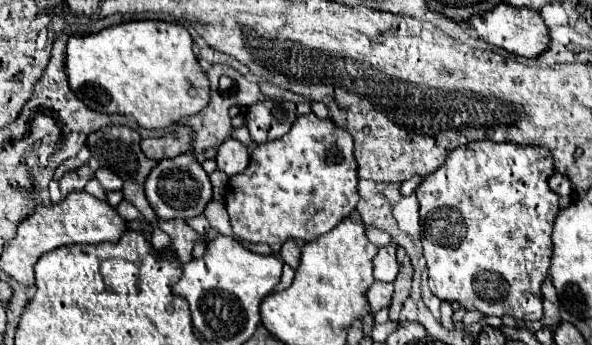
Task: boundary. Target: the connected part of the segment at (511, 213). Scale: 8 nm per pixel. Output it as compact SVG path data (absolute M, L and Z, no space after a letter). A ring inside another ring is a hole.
M484 139L452 151L444 167L422 179L416 189L420 201L420 241L428 267L428 285L436 297L442 301L458 301L464 309L478 309L486 317L510 315L522 321L542 319L540 285L550 267L550 233L560 199L546 183L552 173L554 163L550 151L544 147Z

